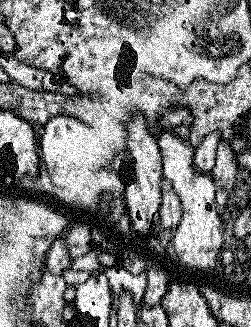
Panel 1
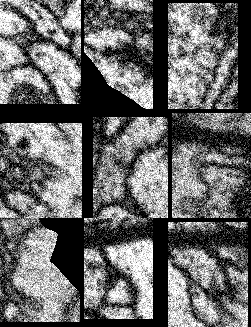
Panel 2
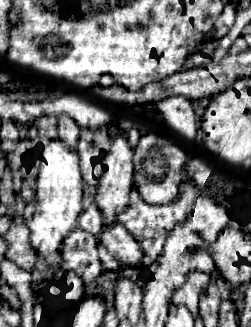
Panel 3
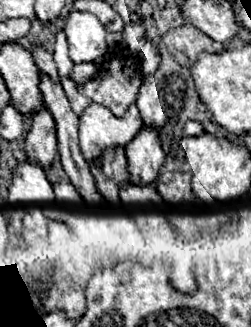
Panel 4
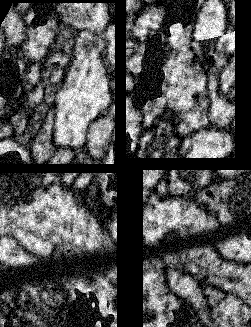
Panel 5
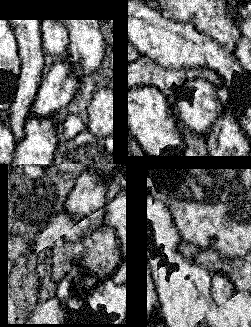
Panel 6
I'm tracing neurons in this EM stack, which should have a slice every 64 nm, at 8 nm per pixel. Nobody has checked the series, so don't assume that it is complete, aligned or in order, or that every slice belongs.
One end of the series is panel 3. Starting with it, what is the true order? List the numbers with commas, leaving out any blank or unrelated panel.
3, 5, 1, 2, 4, 6

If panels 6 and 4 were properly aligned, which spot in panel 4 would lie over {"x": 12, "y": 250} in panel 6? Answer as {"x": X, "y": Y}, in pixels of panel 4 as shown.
{"x": 164, "y": 37}

